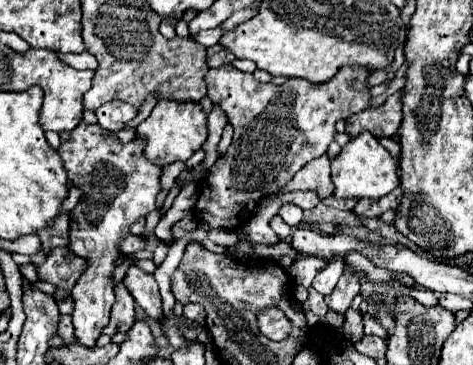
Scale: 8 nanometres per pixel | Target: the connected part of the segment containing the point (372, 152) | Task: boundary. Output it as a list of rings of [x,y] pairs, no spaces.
[[[361,132],[357,138],[349,140],[341,152],[333,158],[333,184],[335,184],[335,198],[369,198],[379,196],[383,198],[391,190],[399,186],[397,176],[397,160],[391,158],[391,154],[381,146],[379,138],[373,138],[369,132]]]

